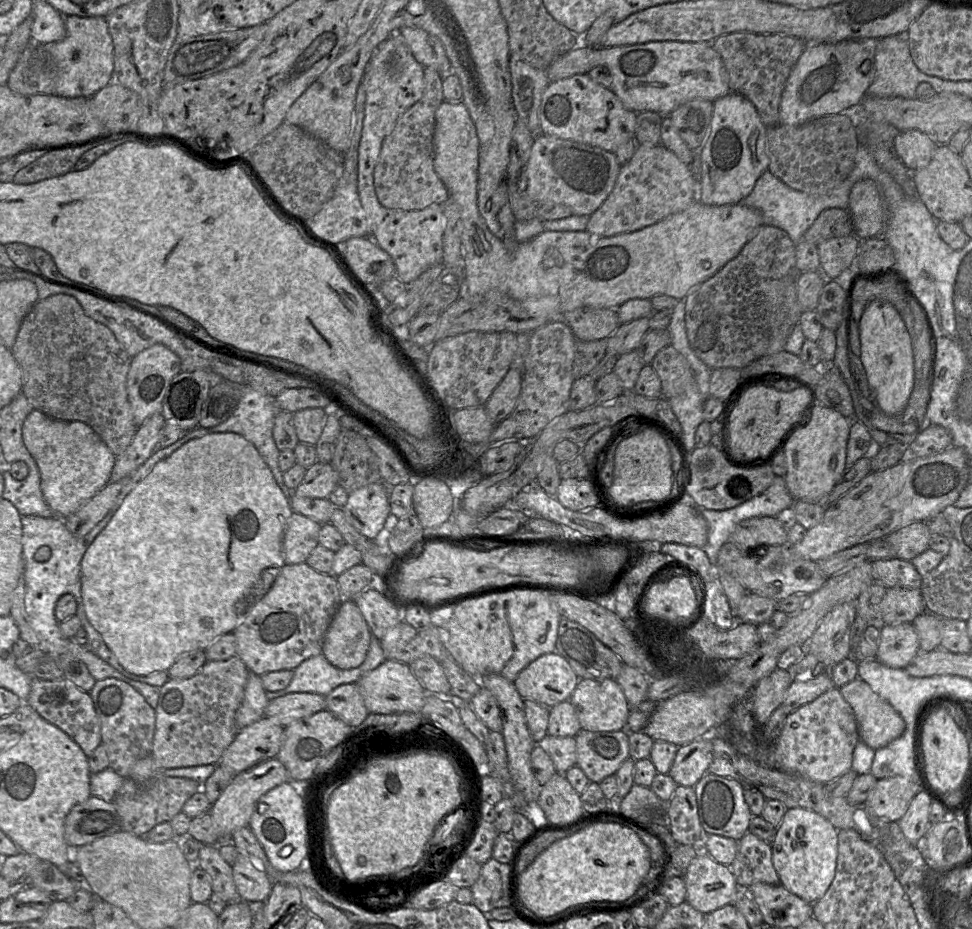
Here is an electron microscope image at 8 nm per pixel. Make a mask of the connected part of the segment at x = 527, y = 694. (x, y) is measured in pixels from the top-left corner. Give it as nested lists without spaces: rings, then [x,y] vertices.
[[[553,652],[541,655],[526,666],[514,685],[524,700],[551,708],[569,700],[579,680],[566,659]]]

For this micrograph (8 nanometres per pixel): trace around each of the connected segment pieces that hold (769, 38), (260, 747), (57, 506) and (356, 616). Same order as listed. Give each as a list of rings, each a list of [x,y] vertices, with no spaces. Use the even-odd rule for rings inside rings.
[[[734,32],[722,35],[709,43],[723,61],[731,91],[744,95],[753,103],[766,127],[780,125],[782,93],[806,43],[787,35],[751,32]]]
[[[264,716],[238,731],[216,765],[227,767],[238,774],[257,762],[277,758],[283,732],[284,727]]]
[[[33,409],[23,423],[22,439],[40,470],[43,496],[57,517],[67,518],[111,482],[116,456],[84,422],[56,420]]]
[[[343,600],[324,636],[322,654],[336,668],[354,669],[365,661],[371,631],[354,600]]]

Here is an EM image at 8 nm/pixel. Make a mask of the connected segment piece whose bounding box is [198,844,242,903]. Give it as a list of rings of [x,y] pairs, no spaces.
[[[202,844],[198,866],[209,874],[213,891],[223,900],[228,903],[242,900],[234,882],[232,865],[223,859],[217,844]]]

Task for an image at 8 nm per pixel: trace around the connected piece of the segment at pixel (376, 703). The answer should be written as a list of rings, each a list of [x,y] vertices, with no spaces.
[[[385,660],[356,683],[369,714],[422,713],[427,692],[408,664]]]

